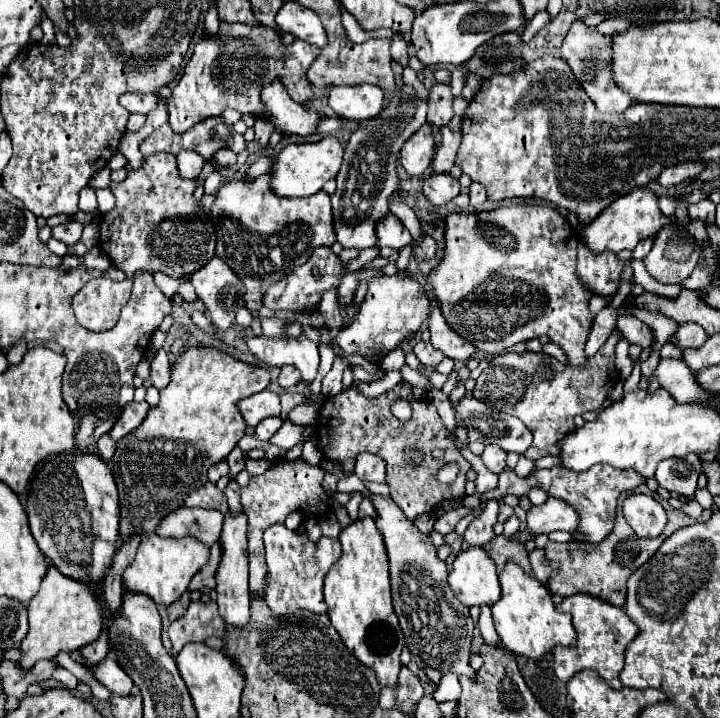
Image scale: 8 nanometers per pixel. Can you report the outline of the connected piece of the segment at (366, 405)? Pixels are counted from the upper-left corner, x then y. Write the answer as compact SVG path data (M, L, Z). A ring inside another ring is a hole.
M347 388L341 394L323 400L317 422L317 440L323 456L329 462L341 466L345 476L353 474L353 464L359 450L379 454L387 462L387 486L391 488L391 498L409 520L415 520L419 514L431 512L443 500L465 496L465 474L471 470L471 464L459 454L453 442L453 432L447 430L447 426L439 418L437 408L427 398L415 400L411 392L399 394L397 390L385 392L377 398L365 398L355 388ZM397 398L411 402L413 414L409 420L399 420L393 416L391 406ZM435 448L441 448L445 456L433 458ZM445 462L457 462L461 468L457 480L451 484L439 484L435 480L437 470Z

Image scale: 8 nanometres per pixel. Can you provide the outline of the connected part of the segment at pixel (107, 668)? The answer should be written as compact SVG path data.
M105 658L101 664L95 666L95 678L113 694L125 696L133 688L133 680L127 676L127 672L117 664L117 660Z

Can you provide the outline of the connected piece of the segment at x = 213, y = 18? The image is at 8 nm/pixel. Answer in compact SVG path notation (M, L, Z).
M211 6L207 16L205 16L205 38L217 36L217 30L219 30L219 18L217 18L217 12L215 12L215 6Z

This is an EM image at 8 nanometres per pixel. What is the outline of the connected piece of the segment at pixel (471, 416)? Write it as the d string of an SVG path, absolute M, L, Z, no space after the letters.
M465 396L459 402L457 412L467 424L471 442L497 444L505 452L517 454L523 454L533 442L533 434L521 424L521 420L517 420L517 416L495 412L495 408L475 398Z

